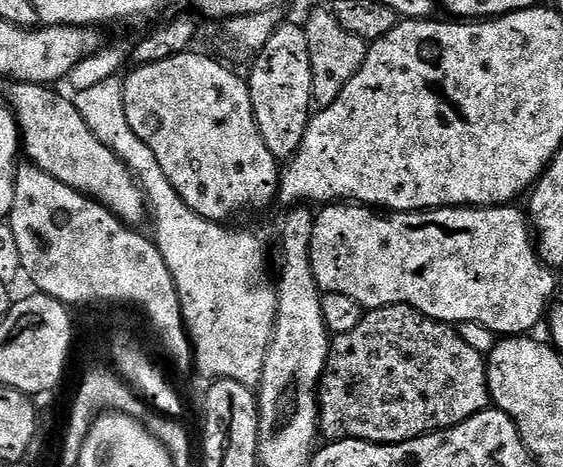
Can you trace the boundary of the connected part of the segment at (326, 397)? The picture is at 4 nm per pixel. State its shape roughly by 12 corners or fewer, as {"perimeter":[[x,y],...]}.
{"perimeter":[[408,304],[331,340],[324,441],[404,444],[491,404],[484,353]]}

